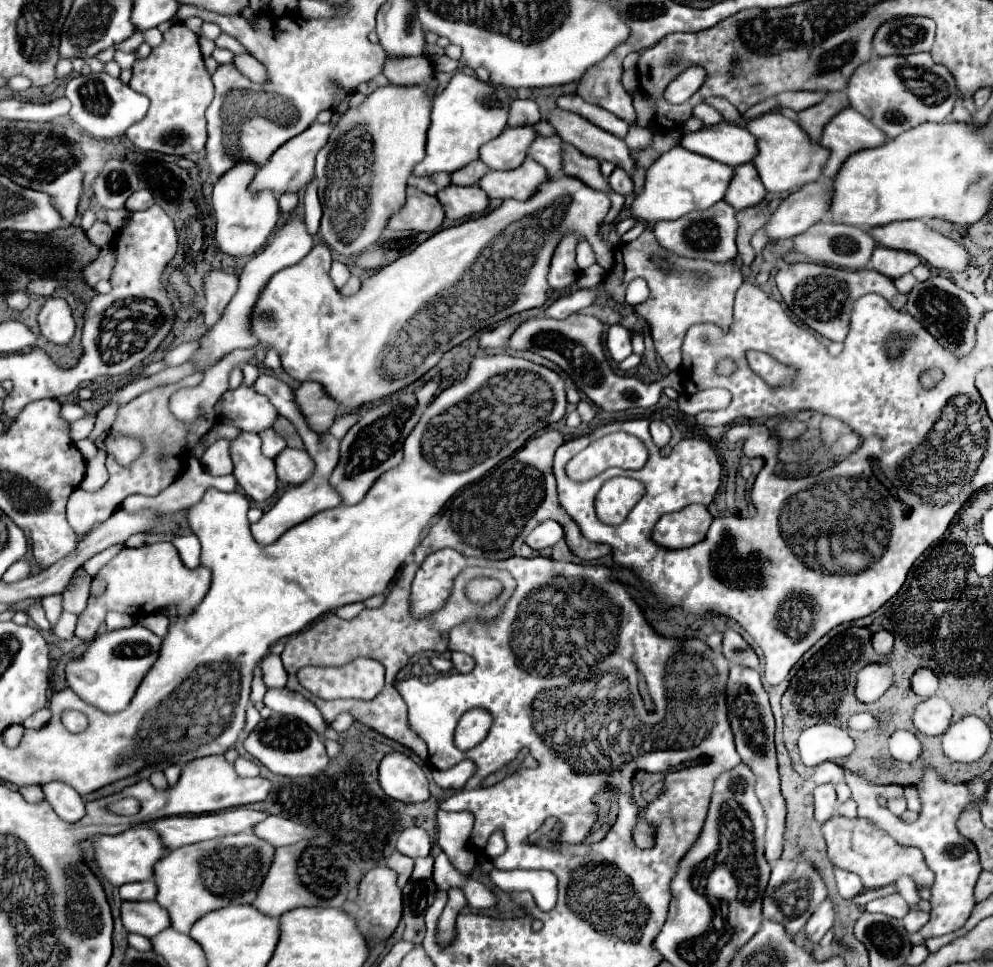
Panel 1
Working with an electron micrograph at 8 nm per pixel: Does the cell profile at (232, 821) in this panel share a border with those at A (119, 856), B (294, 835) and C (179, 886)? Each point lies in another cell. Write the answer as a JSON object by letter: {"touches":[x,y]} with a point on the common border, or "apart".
{"A":{"touches":[158,836]},"B":{"touches":[258,822]},"C":{"touches":[208,839]}}

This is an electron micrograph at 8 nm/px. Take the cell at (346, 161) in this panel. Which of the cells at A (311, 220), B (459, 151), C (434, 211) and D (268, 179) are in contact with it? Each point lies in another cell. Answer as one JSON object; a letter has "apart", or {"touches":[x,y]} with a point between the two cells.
{"A":{"touches":[320,205]},"B":{"touches":[425,135]},"C":{"touches":[399,209]},"D":{"touches":[320,150]}}

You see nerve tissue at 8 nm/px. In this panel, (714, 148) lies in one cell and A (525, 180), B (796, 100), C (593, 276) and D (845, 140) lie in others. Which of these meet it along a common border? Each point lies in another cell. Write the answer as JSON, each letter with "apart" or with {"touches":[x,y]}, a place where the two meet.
{"A":"apart","B":"apart","C":"apart","D":"apart"}

